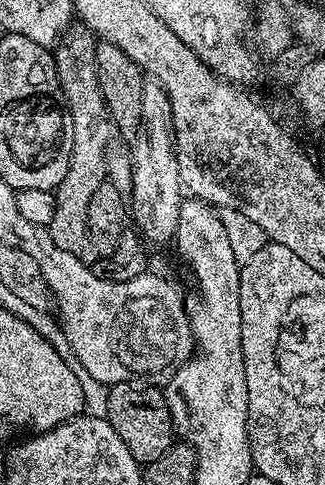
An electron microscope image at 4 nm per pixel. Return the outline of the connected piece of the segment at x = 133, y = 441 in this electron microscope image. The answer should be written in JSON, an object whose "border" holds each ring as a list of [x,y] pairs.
{"border":[[[117,383],[107,393],[107,414],[117,437],[125,441],[125,449],[133,453],[140,465],[157,461],[176,442],[177,436],[171,426],[171,414],[166,394],[155,385]]]}

